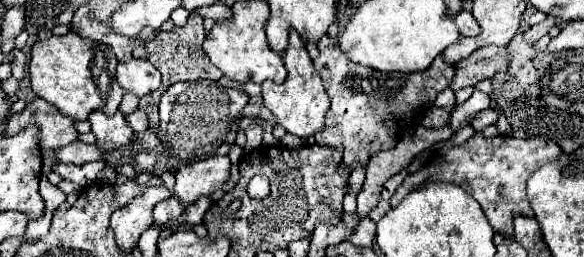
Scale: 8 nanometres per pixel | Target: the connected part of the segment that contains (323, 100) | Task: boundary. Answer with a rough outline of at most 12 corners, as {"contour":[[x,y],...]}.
{"contour":[[290,31],[288,77],[262,105],[300,139],[322,131],[330,99],[304,39]]}

